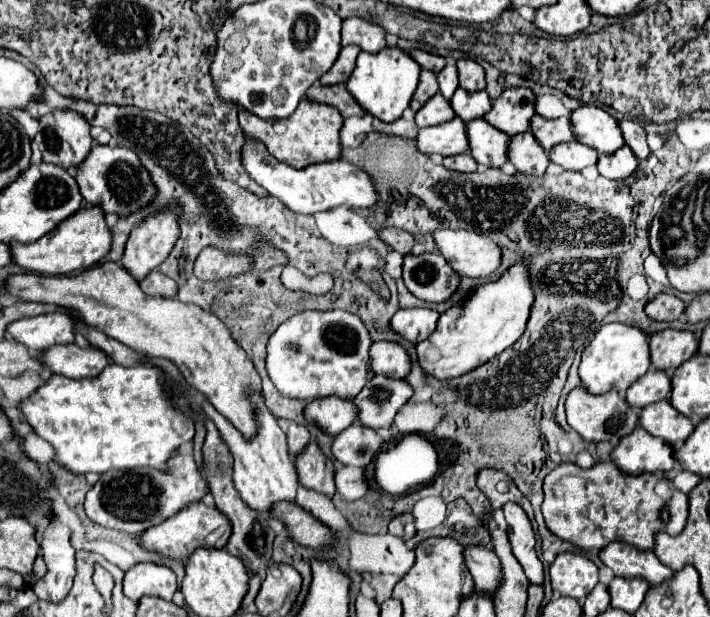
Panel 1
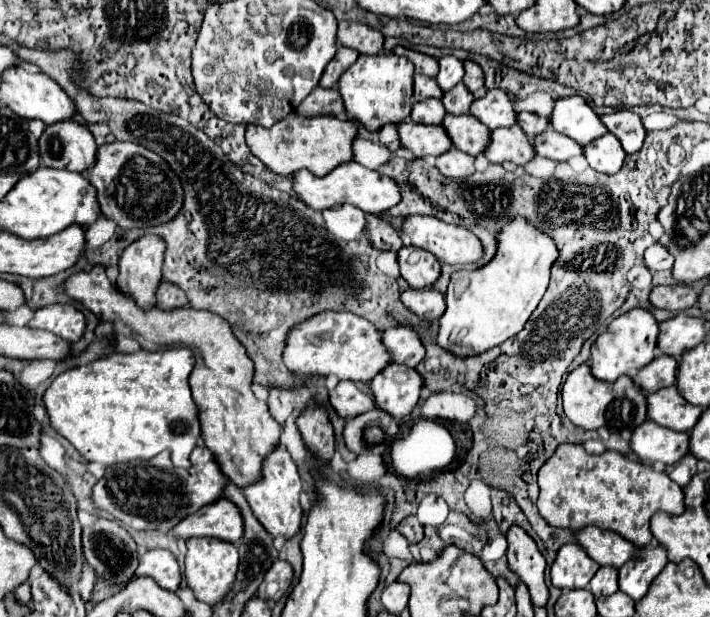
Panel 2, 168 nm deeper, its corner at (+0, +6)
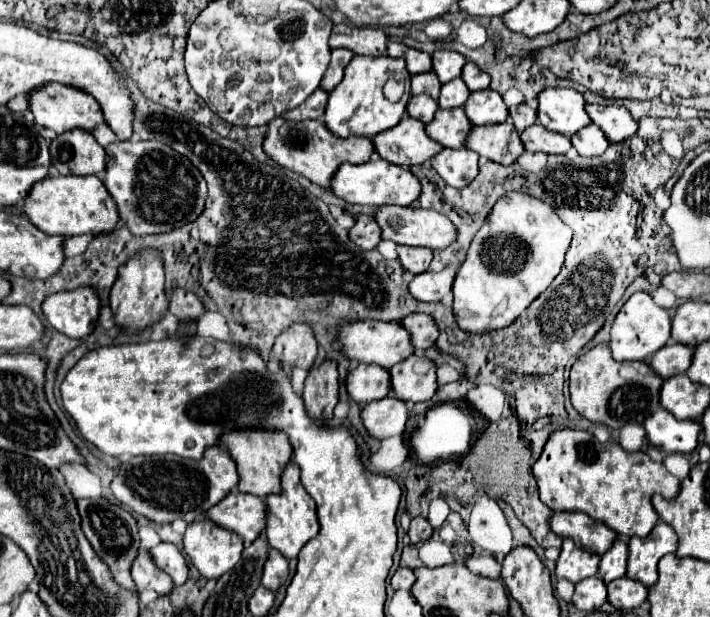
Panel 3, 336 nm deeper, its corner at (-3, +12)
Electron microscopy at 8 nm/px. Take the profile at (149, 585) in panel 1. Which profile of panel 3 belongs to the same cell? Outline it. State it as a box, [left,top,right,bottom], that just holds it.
[150,542,188,586]

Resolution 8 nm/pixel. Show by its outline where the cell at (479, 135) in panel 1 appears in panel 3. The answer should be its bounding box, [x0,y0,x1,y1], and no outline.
[426,108,470,148]

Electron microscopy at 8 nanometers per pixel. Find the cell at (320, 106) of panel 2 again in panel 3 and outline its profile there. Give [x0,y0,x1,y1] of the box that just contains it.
[286,88,328,122]

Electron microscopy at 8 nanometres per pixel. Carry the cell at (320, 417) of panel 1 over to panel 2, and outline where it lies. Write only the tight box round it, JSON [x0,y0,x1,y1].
[329,382,375,418]

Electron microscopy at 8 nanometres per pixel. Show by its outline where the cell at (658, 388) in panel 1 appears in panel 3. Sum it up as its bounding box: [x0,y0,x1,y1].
[650,344,694,378]

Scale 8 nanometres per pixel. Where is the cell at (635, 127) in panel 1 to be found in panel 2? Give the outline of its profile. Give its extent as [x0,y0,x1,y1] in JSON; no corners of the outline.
[601,110,645,154]

